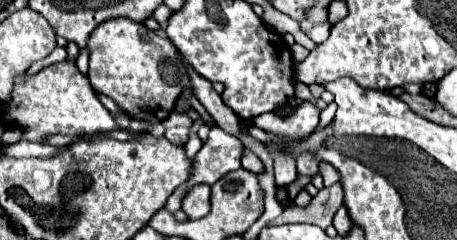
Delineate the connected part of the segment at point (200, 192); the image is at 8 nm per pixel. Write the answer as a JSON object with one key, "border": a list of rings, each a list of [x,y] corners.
{"border":[[[199,183],[193,185],[185,197],[183,197],[183,207],[181,207],[189,219],[201,219],[209,213],[209,185]]]}

